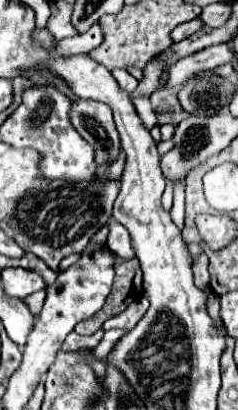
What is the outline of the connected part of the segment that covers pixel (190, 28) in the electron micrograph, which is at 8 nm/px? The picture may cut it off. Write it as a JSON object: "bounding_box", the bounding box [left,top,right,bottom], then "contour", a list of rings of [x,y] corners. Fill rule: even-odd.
{"bounding_box":[171,18,203,43],"contour":[[[200,18],[193,19],[191,21],[185,22],[183,24],[178,25],[172,32],[171,36],[173,37],[173,42],[177,43],[183,40],[184,38],[188,38],[197,32],[203,26],[202,20]]]}

